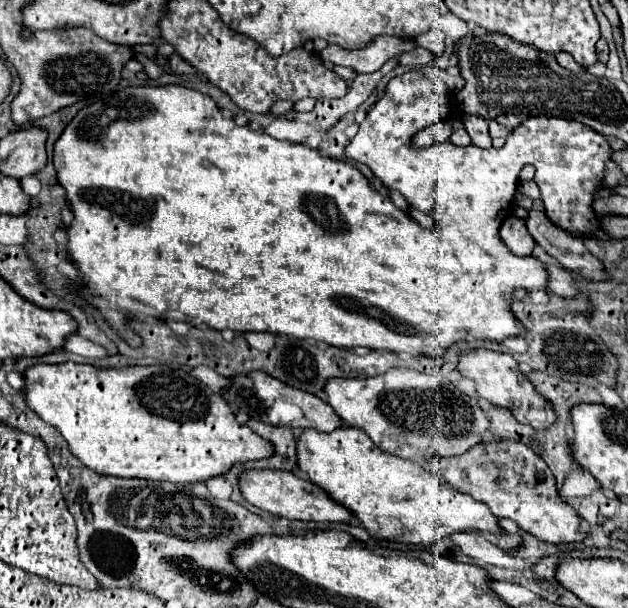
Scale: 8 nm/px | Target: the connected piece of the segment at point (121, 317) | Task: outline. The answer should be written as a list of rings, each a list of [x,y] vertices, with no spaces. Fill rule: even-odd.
[[[420,69],[408,71],[400,77],[390,79],[384,97],[368,111],[366,119],[360,125],[360,131],[348,143],[348,159],[368,165],[372,173],[388,189],[398,191],[410,207],[430,215],[440,227],[438,231],[428,231],[420,227],[410,215],[396,209],[390,199],[376,193],[366,181],[366,177],[354,165],[332,159],[332,157],[322,157],[318,151],[308,149],[304,145],[276,141],[264,131],[254,131],[248,125],[238,127],[232,121],[232,117],[226,117],[216,107],[212,97],[202,95],[200,91],[192,91],[180,85],[124,87],[110,97],[110,103],[98,101],[78,111],[76,117],[66,125],[66,129],[54,143],[54,167],[58,173],[58,183],[66,189],[66,197],[74,213],[74,221],[64,229],[68,235],[68,243],[66,243],[68,255],[82,279],[80,287],[72,289],[72,293],[92,303],[118,335],[126,335],[126,343],[130,343],[130,347],[134,349],[142,347],[142,339],[138,339],[138,333],[130,327],[130,319],[136,319],[138,315],[148,315],[148,317],[156,317],[164,321],[168,319],[186,321],[186,323],[192,323],[194,327],[208,325],[210,329],[218,329],[218,331],[222,329],[232,329],[236,333],[270,331],[276,335],[284,333],[288,337],[324,341],[334,347],[350,349],[350,347],[362,345],[368,349],[388,349],[394,353],[432,355],[436,359],[440,359],[446,353],[446,349],[456,341],[468,341],[468,339],[500,341],[506,337],[514,337],[518,335],[518,329],[514,323],[514,313],[510,309],[510,303],[513,303],[514,298],[513,290],[517,288],[544,289],[548,283],[544,263],[534,257],[512,255],[510,249],[502,243],[500,233],[498,233],[502,221],[506,219],[508,203],[514,195],[516,177],[522,165],[532,163],[536,167],[534,179],[542,181],[540,189],[542,189],[542,201],[544,201],[546,215],[554,223],[558,223],[558,227],[574,235],[588,235],[596,229],[596,221],[594,221],[596,215],[592,211],[592,195],[600,187],[600,179],[604,175],[604,163],[608,161],[612,149],[602,139],[602,135],[592,131],[590,127],[580,125],[576,121],[564,121],[564,119],[554,119],[554,117],[530,117],[518,129],[514,129],[514,133],[506,139],[506,145],[498,151],[493,147],[480,149],[476,145],[459,147],[450,141],[434,144],[431,147],[412,147],[412,137],[426,125],[434,123],[438,115],[442,113],[442,109],[444,109],[442,97],[436,93],[434,85],[422,75],[422,71]]]

